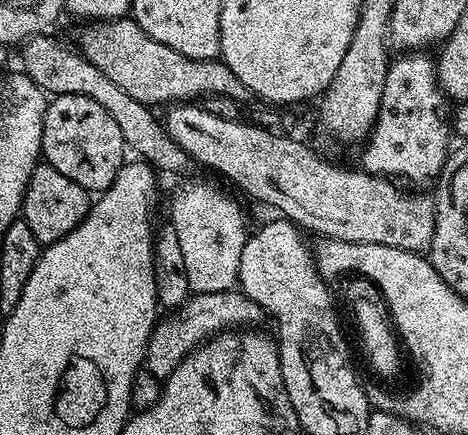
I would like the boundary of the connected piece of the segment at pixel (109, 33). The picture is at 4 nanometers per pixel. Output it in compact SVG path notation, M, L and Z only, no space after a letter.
M131 18L98 20L87 27L80 36L78 51L91 64L98 66L110 82L122 86L122 90L138 102L149 106L176 106L181 102L200 102L214 95L225 95L237 102L249 99L248 88L238 82L238 74L234 74L223 59L186 58L186 54L178 54L178 50L170 50L170 46L162 46L162 42L150 38L150 34Z

